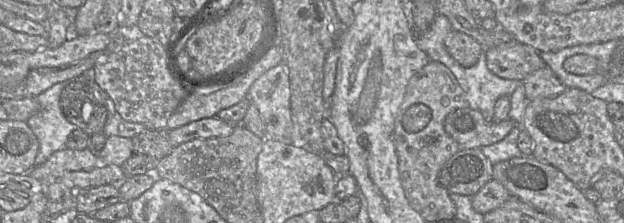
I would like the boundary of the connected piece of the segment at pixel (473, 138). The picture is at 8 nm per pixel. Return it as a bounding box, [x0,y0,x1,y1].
[444,107,516,149]

